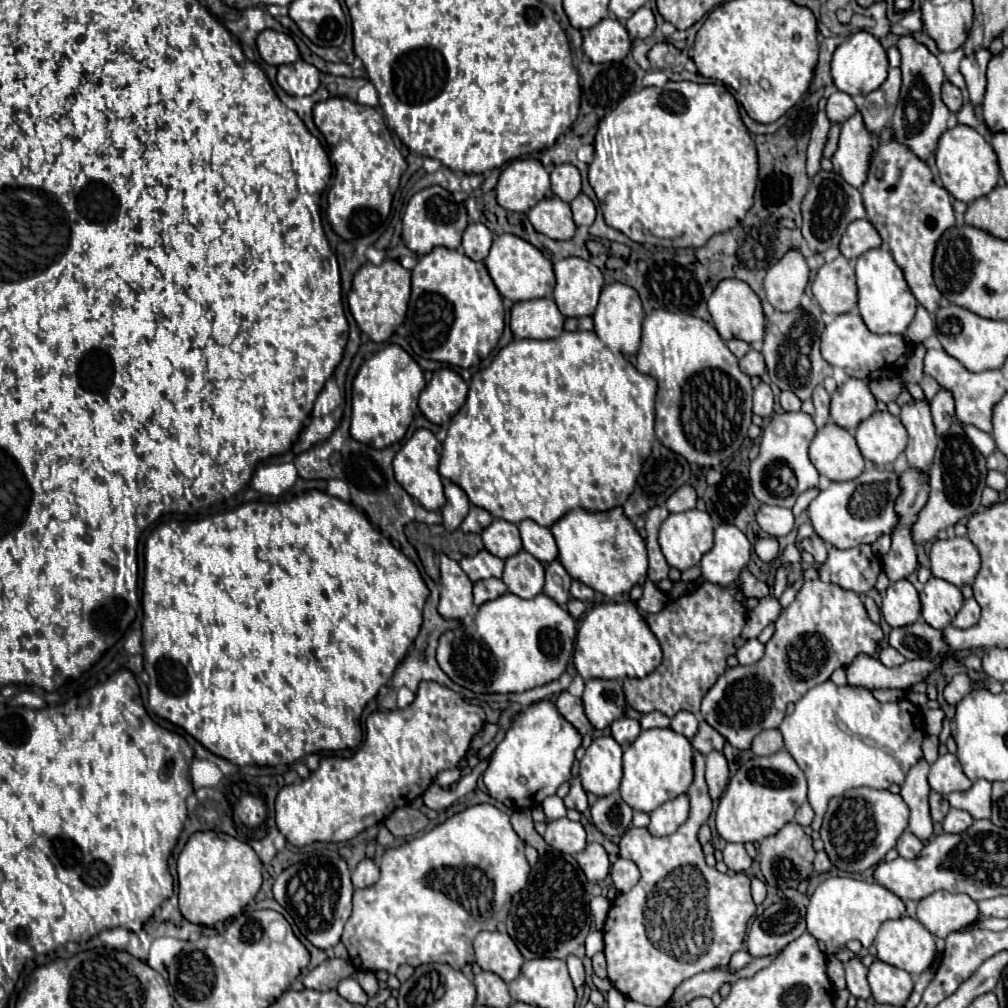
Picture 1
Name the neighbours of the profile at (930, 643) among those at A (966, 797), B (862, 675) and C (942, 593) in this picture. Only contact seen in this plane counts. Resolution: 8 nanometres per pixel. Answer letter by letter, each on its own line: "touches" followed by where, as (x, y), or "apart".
A: apart
B: touches (923, 658)
C: touches (931, 625)

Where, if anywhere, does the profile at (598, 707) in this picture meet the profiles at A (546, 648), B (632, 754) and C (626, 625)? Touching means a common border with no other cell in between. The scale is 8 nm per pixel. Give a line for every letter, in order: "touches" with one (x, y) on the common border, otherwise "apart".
A: apart
B: apart
C: touches (604, 678)

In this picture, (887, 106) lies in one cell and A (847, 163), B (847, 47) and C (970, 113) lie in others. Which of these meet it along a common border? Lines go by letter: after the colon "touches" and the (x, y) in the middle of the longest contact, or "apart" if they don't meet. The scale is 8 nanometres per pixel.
A: touches (866, 126)
B: touches (880, 84)
C: apart

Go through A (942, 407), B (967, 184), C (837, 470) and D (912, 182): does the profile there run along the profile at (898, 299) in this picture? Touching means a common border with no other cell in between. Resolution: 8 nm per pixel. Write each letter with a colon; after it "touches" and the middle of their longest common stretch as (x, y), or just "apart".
A: apart
B: apart
C: apart
D: touches (903, 274)

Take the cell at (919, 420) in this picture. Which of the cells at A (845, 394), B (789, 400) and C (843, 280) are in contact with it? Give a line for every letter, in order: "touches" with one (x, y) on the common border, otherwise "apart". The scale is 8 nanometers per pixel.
A: apart
B: apart
C: apart

